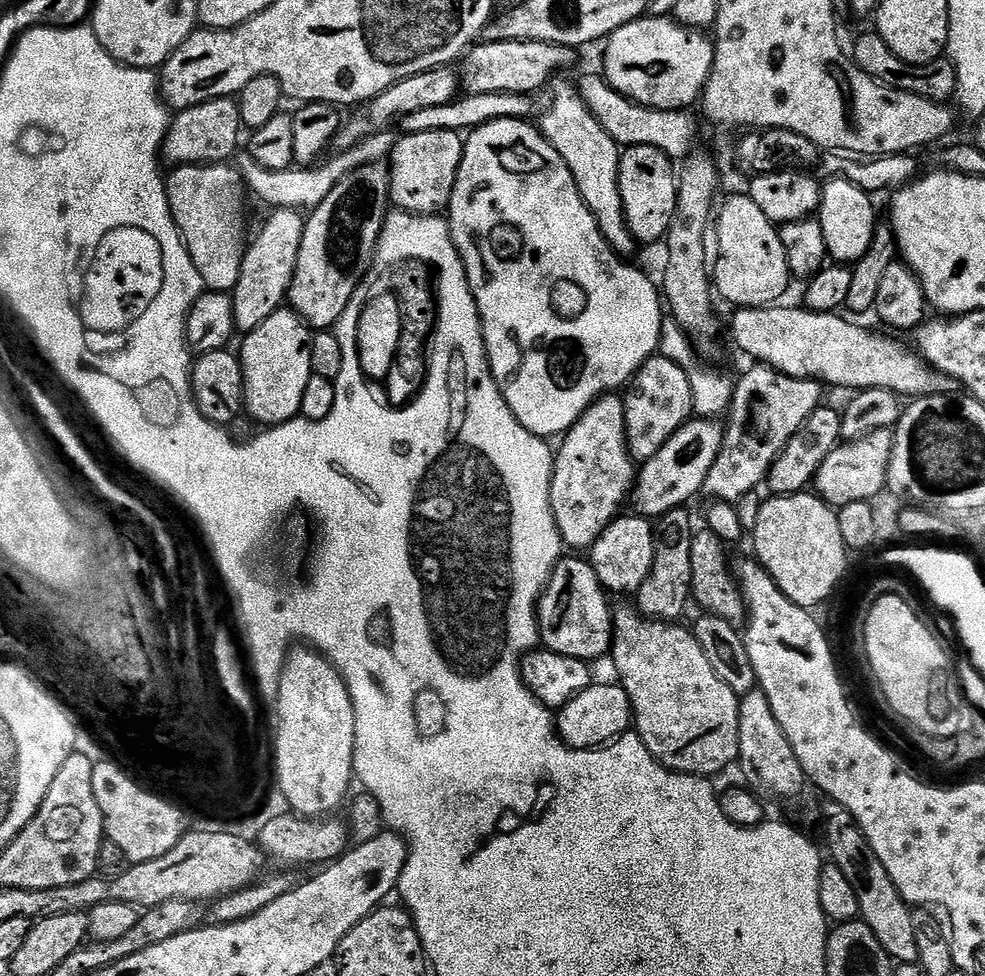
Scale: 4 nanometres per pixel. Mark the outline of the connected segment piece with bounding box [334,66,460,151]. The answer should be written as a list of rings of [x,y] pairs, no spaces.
[[[450,66],[431,68],[422,74],[412,75],[410,78],[399,80],[392,87],[388,87],[382,94],[375,96],[372,101],[365,105],[365,108],[357,109],[357,112],[349,121],[341,125],[334,141],[339,151],[353,148],[360,144],[366,137],[372,136],[375,131],[383,131],[390,125],[389,122],[396,119],[402,120],[410,113],[417,110],[429,109],[432,106],[446,105],[454,101],[460,90],[459,75]]]

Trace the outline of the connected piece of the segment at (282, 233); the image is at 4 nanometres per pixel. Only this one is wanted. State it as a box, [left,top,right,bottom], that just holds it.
[230,208,305,334]

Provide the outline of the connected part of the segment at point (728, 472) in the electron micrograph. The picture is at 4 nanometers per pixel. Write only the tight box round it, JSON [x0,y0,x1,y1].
[704,366,822,504]

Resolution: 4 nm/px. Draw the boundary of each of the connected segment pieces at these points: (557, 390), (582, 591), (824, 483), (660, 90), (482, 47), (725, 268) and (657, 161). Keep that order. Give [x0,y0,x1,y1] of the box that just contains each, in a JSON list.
[[446,119,666,437],[536,554,613,662],[814,428,894,510],[602,15,715,111],[462,40,578,95],[710,194,790,308],[620,146,678,245]]

